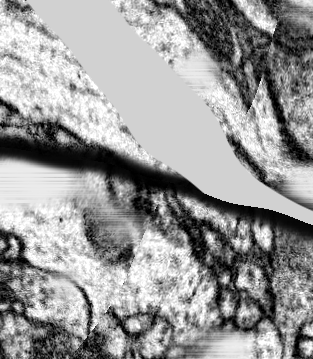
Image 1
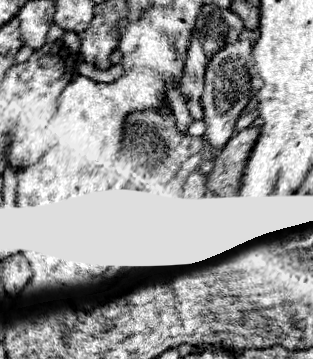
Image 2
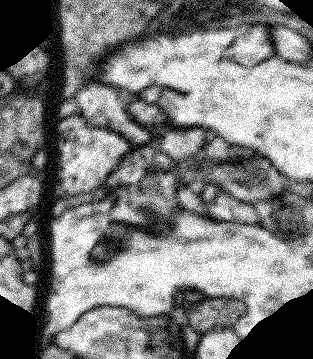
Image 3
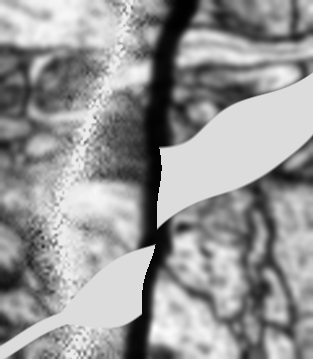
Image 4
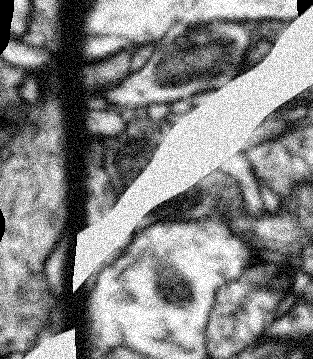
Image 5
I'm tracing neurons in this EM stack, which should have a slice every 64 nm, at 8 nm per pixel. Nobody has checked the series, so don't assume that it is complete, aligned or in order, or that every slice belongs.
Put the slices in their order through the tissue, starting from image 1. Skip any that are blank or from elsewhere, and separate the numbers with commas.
1, 3, 2, 5, 4

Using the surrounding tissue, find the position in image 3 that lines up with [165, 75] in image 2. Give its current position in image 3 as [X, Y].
[221, 243]

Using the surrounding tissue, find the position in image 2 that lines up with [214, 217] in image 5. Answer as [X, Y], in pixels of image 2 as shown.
[115, 100]

